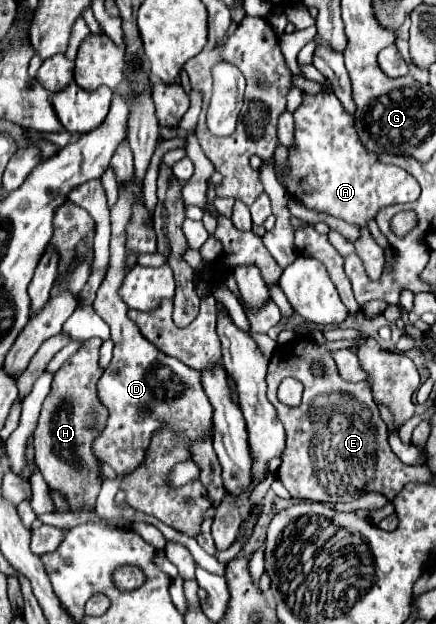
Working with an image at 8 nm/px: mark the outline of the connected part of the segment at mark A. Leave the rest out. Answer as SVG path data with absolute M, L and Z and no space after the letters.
M321 83L317 95L305 93L293 119L295 141L289 147L285 171L277 181L303 207L323 211L355 227L367 227L383 207L411 203L419 197L419 183L413 175L401 167L381 163L379 155L361 143L355 117L345 111L329 83Z

